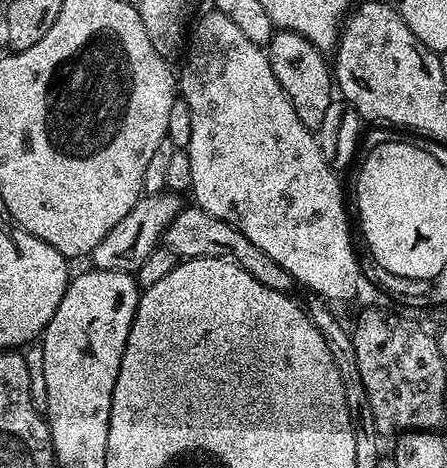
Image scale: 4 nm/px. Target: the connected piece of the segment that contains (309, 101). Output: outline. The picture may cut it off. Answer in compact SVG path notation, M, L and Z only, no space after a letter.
M281 29L275 30L265 53L272 65L272 73L276 73L276 81L280 81L280 89L284 89L288 101L292 101L292 109L296 109L296 117L300 117L306 127L318 128L332 101L332 67L327 56L300 33Z

